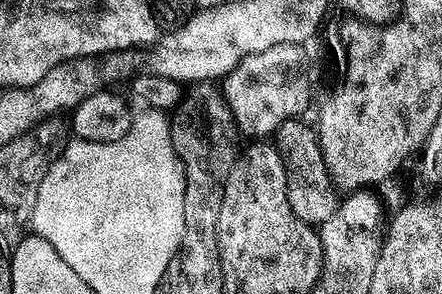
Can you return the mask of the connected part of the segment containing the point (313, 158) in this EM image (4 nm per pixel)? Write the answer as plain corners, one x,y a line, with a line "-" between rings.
292,117
277,129
275,144
285,161
287,199
291,203
291,211
295,211
295,215
303,223
320,227
324,221
335,215
339,206
339,190
327,171
316,128
310,122
308,125
301,117

